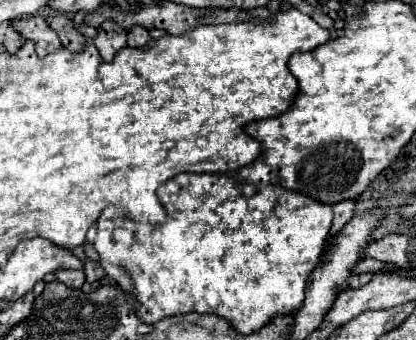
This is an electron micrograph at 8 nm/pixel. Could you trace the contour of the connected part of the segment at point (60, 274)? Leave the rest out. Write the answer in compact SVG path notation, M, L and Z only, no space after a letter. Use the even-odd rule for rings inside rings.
M59 269L54 275L56 275L58 281L68 285L68 287L82 287L86 281L86 276L83 270Z

